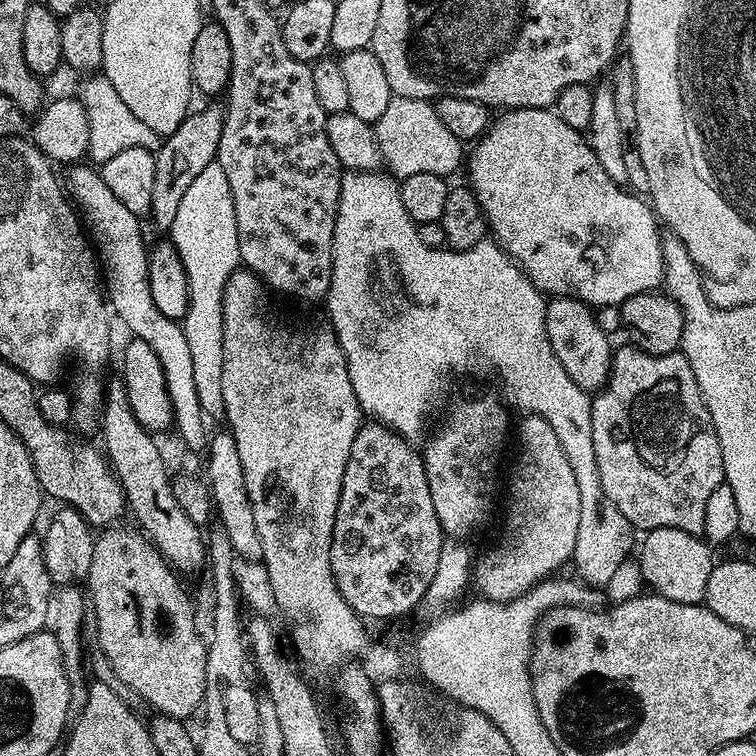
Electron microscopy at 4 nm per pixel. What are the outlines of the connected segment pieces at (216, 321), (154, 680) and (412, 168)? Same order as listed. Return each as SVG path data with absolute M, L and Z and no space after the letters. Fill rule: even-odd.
M218 163L206 166L194 182L190 182L186 195L178 205L178 215L170 229L170 243L178 250L182 258L182 266L186 268L188 283L188 309L182 314L182 325L190 346L191 365L194 366L194 385L198 394L198 402L205 417L223 421L224 399L222 398L222 294L226 290L226 282L230 274L240 264L238 250L238 234L234 218L234 198L230 194L230 182L226 182L226 173Z
M109 526L95 537L93 557L90 561L90 570L86 577L87 595L90 597L90 608L96 611L96 636L100 639L100 648L112 667L112 672L132 692L137 692L146 703L149 704L159 715L170 716L180 721L187 721L187 716L195 714L204 704L204 691L206 690L206 647L205 637L200 637L196 629L196 612L192 609L192 600L188 597L186 589L180 585L181 577L177 575L171 564L160 555L160 551L152 545L152 541L144 535L143 531L132 528L120 528L121 526Z
M393 95L374 127L381 161L395 179L401 180L422 173L438 174L446 178L456 171L459 165L463 165L463 141L455 138L443 125L435 107L428 100Z

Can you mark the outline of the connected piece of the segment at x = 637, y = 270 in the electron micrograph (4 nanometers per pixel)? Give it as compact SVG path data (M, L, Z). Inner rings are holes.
M510 108L499 113L500 116L491 121L487 132L471 145L472 157L466 160L468 180L472 193L478 198L484 219L488 222L495 243L499 244L509 256L513 257L522 271L528 275L530 282L549 297L574 296L589 306L597 309L608 305L620 305L626 298L636 296L640 292L655 292L664 283L664 258L661 244L662 229L651 203L631 196L627 187L616 184L606 170L594 158L594 150L588 145L587 135L579 128L566 126L562 118L552 108Z

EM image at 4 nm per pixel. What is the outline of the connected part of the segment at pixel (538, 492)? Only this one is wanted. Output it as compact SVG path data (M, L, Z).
M524 414L519 417L520 425L515 425L514 440L520 443L520 453L516 456L516 465L512 468L512 477L508 480L508 509L504 512L504 529L500 532L500 541L497 542L493 548L485 550L481 556L477 555L474 560L474 567L470 572L470 580L476 588L488 600L497 600L498 603L504 604L507 602L514 602L519 596L525 596L536 584L542 583L549 579L553 574L559 570L563 564L567 565L574 554L574 542L578 542L578 517L582 510L582 497L578 494L578 478L574 478L574 470L570 466L570 458L566 458L566 450L562 450L562 442L558 442L558 434L554 434L554 429L550 426L550 422L546 422L546 418L541 416L533 416L531 414Z

